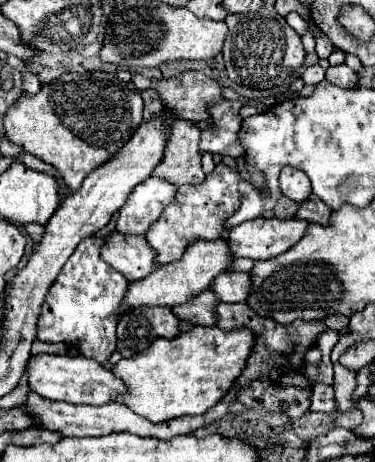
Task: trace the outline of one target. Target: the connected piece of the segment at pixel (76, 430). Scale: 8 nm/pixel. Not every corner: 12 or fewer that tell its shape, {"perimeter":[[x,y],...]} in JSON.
{"perimeter":[[238,389],[204,415],[150,423],[122,403],[70,405],[28,393],[24,407],[64,437],[116,431],[172,439],[228,415]]}

